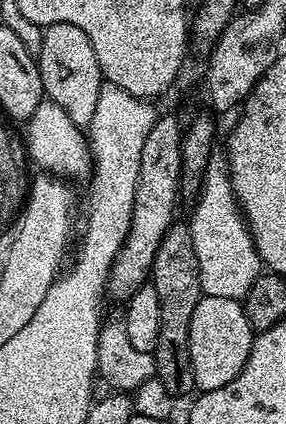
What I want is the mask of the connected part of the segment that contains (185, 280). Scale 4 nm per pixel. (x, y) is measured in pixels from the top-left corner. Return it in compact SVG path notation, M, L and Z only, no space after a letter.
M172 224L165 232L151 265L149 279L150 285L157 288L157 297L161 299L161 332L157 335L157 348L153 355L153 374L161 380L161 384L165 384L172 396L196 389L193 364L189 360L189 320L193 320L193 308L197 308L201 297L197 238L192 227L190 230L187 226L179 225Z

